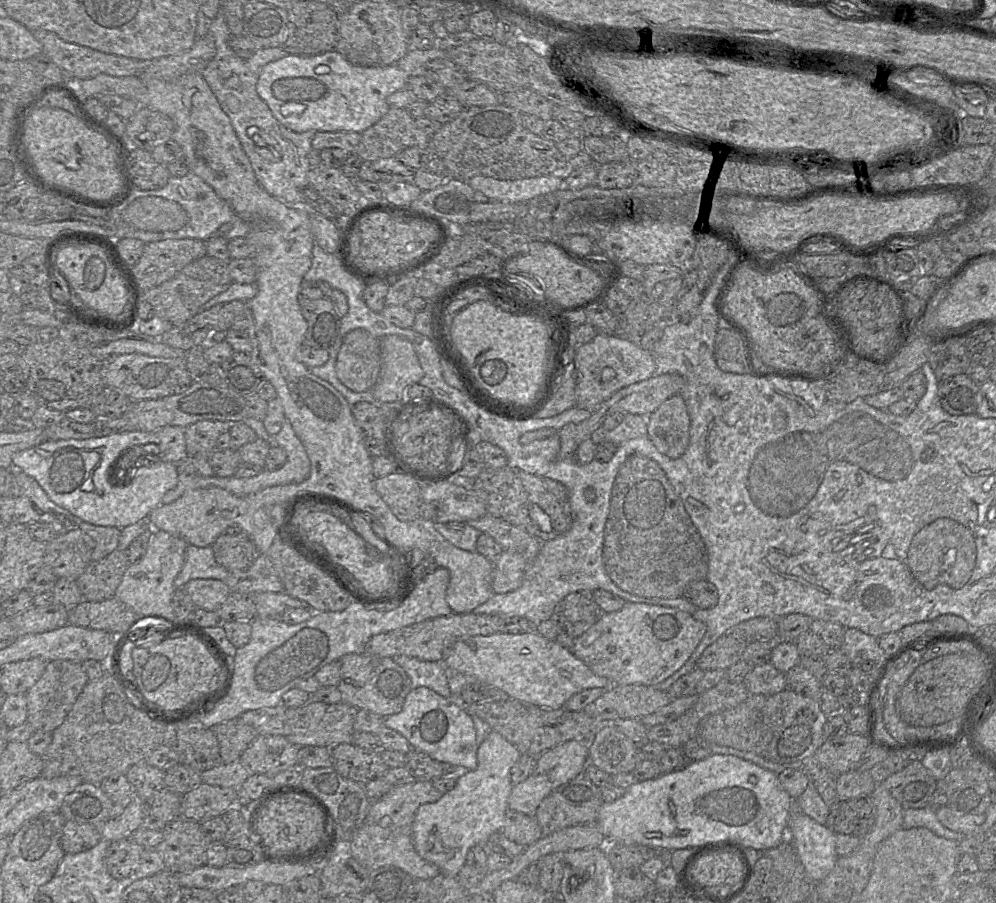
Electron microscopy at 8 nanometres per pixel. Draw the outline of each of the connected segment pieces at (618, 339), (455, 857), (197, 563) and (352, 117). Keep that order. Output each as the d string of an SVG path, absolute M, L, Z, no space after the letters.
M598 333L590 342L576 346L574 360L577 369L576 406L589 410L596 409L620 389L656 374L651 351L623 336Z
M491 731L477 750L477 768L463 772L457 778L455 787L434 802L421 805L413 821L413 843L417 853L425 860L437 865L442 874L456 877L466 863L469 849L481 845L496 832L502 831L505 815L508 810L513 783L511 781L511 768L522 756L520 751L501 734Z
M187 545L184 565L175 579L175 589L182 588L192 579L225 580L228 570L215 560L211 546Z
M335 49L313 56L287 55L266 64L256 91L274 117L296 133L362 133L388 112L387 97L406 88L409 76L397 64L354 65Z

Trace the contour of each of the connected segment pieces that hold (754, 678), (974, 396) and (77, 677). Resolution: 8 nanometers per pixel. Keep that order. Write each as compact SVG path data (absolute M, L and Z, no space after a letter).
M770 662L754 666L745 680L750 694L773 695L787 688L786 673L776 669Z
M966 373L939 380L938 397L943 409L953 415L976 414L979 385Z
M48 661L40 679L26 692L27 722L34 731L53 732L66 719L79 694L89 682L83 662Z

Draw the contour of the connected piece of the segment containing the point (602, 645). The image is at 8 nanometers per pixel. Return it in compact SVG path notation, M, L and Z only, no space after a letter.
M626 603L618 611L603 613L595 624L575 638L572 652L596 675L607 678L611 685L658 685L688 661L706 631L705 623L682 610L661 605Z

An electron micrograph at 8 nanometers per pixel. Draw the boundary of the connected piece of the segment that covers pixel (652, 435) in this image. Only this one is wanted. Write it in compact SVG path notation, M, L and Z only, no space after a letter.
M680 394L671 396L647 416L647 426L647 436L660 453L677 459L686 452L690 441L690 419L686 403Z

